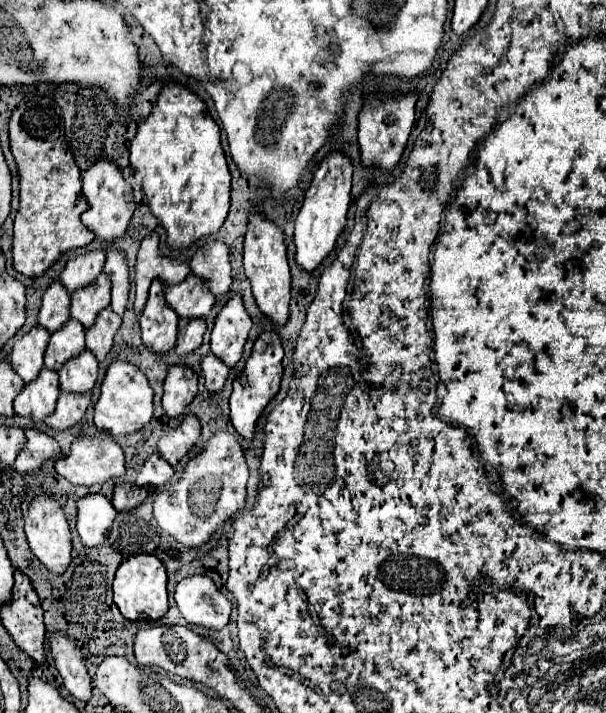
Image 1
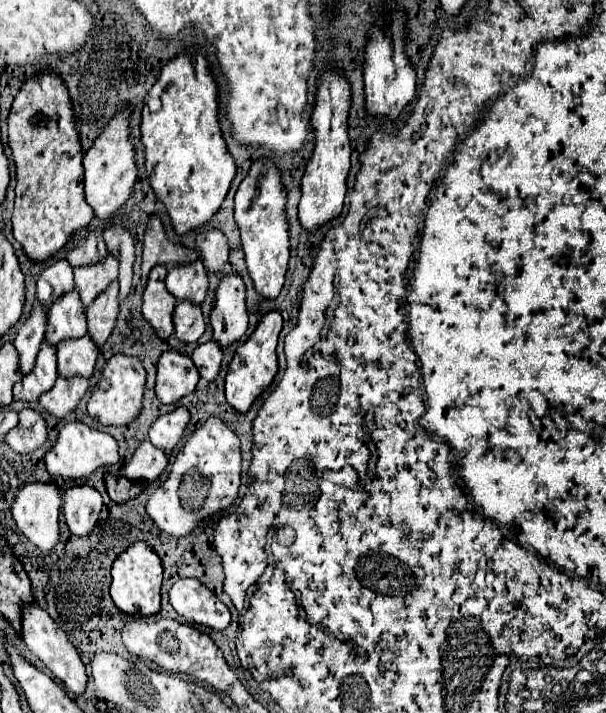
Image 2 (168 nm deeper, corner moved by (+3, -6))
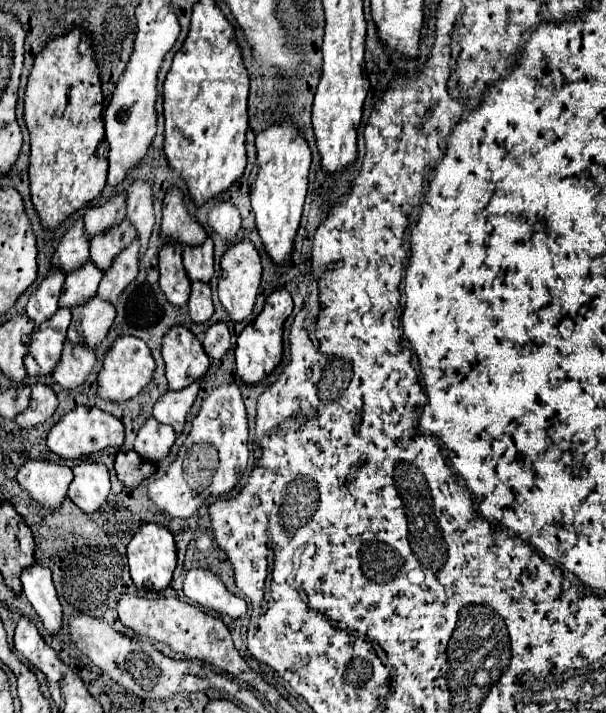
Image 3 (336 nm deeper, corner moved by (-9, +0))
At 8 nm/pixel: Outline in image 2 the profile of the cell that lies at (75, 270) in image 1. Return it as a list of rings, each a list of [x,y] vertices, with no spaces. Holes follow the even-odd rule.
[[[92,230],[86,240],[82,240],[78,246],[74,246],[68,252],[66,258],[76,268],[76,266],[94,264],[98,260],[104,260],[106,254],[108,254],[108,250],[106,250],[106,244],[102,238],[102,230]]]

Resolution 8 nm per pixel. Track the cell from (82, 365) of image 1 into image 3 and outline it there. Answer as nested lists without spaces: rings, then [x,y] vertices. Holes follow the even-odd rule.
[[[92,298],[92,302],[72,310],[68,340],[74,346],[86,344],[90,348],[96,348],[100,342],[104,342],[112,322],[114,306],[110,302],[100,302],[100,298]]]

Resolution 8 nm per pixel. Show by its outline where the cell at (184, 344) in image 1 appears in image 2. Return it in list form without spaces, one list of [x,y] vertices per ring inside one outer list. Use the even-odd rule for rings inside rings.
[[[178,302],[174,310],[174,332],[178,340],[192,344],[198,342],[198,338],[204,334],[204,316],[200,306],[188,304],[188,302]]]

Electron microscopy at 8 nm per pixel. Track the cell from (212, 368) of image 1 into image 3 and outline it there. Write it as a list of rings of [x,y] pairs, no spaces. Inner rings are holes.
[[[218,322],[214,326],[210,326],[206,330],[206,336],[204,336],[204,342],[202,342],[206,354],[214,360],[220,360],[224,358],[224,354],[228,352],[230,348],[230,332],[226,328],[224,322]]]

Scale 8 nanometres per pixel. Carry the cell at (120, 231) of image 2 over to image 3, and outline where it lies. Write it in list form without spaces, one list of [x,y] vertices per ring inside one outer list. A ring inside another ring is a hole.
[[[134,180],[134,184],[128,188],[126,198],[126,218],[136,228],[138,240],[140,240],[140,258],[144,256],[148,248],[148,238],[152,234],[154,226],[154,212],[152,212],[152,188],[144,180]]]

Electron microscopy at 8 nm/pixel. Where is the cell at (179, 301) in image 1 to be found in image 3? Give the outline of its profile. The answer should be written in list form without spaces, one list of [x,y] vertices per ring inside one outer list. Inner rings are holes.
[[[206,238],[200,246],[186,246],[184,248],[184,270],[190,282],[210,282],[214,274],[214,256],[212,256],[212,240]]]

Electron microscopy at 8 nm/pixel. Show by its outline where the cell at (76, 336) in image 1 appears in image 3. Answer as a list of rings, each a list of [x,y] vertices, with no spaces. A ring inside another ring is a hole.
[[[90,262],[82,266],[80,270],[74,270],[72,274],[66,274],[66,282],[60,294],[60,308],[78,308],[84,306],[84,302],[92,300],[96,296],[98,284],[102,280],[102,272],[96,270]]]

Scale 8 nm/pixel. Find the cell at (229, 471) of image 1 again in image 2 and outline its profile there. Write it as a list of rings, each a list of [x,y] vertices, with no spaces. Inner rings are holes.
[[[210,416],[192,432],[188,442],[176,454],[168,478],[148,498],[146,512],[156,526],[172,536],[186,536],[200,520],[212,512],[228,508],[240,488],[240,440],[222,422],[220,416]]]

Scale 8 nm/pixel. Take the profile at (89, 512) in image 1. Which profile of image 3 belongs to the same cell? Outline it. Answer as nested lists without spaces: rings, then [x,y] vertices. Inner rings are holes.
[[[80,464],[74,468],[74,480],[68,488],[70,500],[88,516],[92,516],[110,492],[110,476],[104,464]]]

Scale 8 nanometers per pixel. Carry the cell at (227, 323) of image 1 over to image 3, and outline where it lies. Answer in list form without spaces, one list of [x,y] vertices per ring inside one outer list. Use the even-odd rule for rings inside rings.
[[[242,240],[236,246],[232,246],[232,248],[226,250],[226,254],[222,256],[220,266],[222,266],[220,284],[218,284],[220,302],[228,310],[232,322],[242,322],[244,318],[248,318],[252,314],[254,300],[258,296],[258,286],[260,286],[260,276],[262,276],[260,256],[258,256],[256,248],[248,240]]]

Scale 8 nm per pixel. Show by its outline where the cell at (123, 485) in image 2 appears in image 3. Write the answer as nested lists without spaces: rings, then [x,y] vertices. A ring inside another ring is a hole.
[[[134,450],[118,452],[118,454],[116,454],[114,468],[116,468],[118,480],[120,480],[124,486],[128,486],[128,488],[140,486],[140,482],[146,478],[144,460],[142,460]]]

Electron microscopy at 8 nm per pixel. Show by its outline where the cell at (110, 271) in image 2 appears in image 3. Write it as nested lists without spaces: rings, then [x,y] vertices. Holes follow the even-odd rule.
[[[124,220],[116,230],[108,230],[108,234],[96,236],[90,242],[90,262],[106,272],[112,266],[112,260],[136,238],[136,230],[128,226],[128,220]]]

